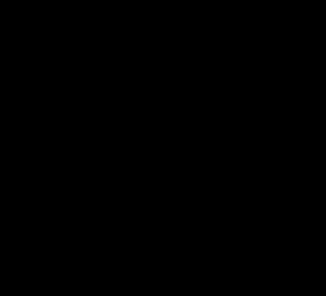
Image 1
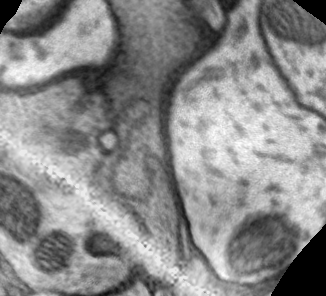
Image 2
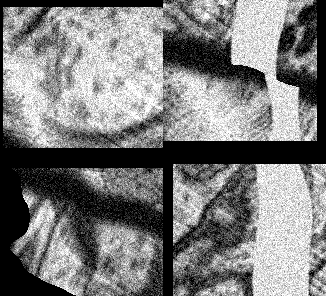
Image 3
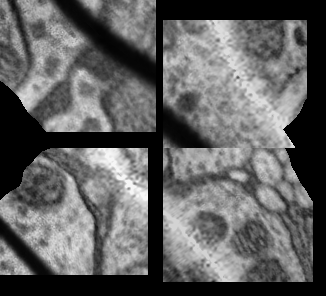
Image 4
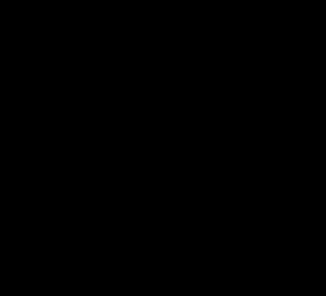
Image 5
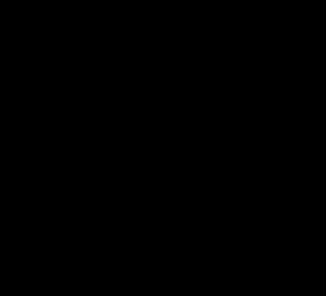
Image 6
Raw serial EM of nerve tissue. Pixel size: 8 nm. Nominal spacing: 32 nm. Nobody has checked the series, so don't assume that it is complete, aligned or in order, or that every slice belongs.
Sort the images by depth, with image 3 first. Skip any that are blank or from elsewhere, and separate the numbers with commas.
3, 2, 4

